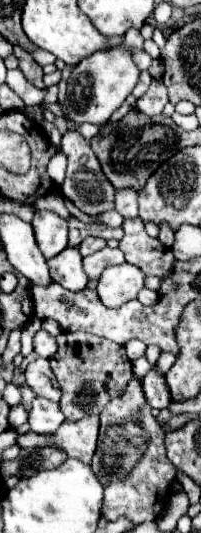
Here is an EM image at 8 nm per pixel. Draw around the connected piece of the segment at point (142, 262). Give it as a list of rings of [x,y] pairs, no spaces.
[[[141,218],[125,220],[123,224],[125,236],[119,244],[119,248],[125,254],[125,260],[139,266],[147,276],[163,278],[169,272],[173,272],[173,252],[165,246],[161,246],[159,240],[151,238],[145,232],[145,224]]]

